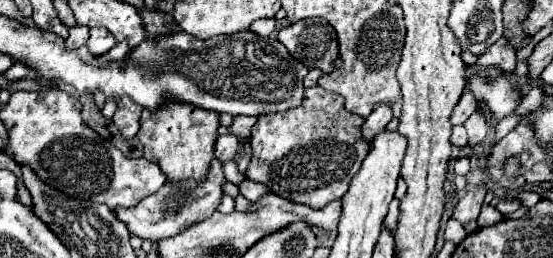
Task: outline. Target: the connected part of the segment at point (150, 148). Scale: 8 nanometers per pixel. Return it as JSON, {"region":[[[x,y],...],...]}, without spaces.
{"region":[[[167,102],[167,106],[163,106],[163,110],[155,110],[155,114],[151,114],[151,110],[141,112],[141,128],[137,136],[145,146],[143,156],[159,164],[159,168],[167,176],[167,182],[179,182],[189,178],[203,180],[209,170],[209,162],[213,160],[217,128],[219,114],[197,106],[187,106],[183,102]]]}

